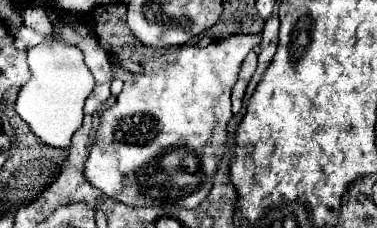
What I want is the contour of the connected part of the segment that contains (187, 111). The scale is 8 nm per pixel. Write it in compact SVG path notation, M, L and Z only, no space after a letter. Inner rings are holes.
M236 34L222 40L216 40L204 48L200 46L180 46L176 52L162 54L154 60L142 62L142 72L134 74L130 82L124 84L122 94L100 116L100 126L96 130L94 144L90 148L90 156L84 164L84 176L86 180L102 190L106 196L134 208L148 208L148 206L180 206L180 208L196 208L212 190L214 176L218 170L218 162L226 154L226 148L230 144L228 138L228 122L232 120L232 108L230 108L230 92L232 84L236 82L236 74L242 66L242 60L246 54L260 42L260 34L246 36ZM184 146L200 156L196 156L196 164L192 164L192 170L198 174L194 180L194 186L176 188L170 184L170 176L164 174L162 164L158 160L160 152L166 148L178 148Z

